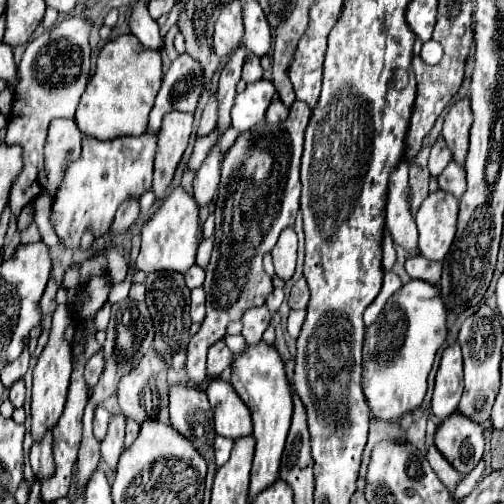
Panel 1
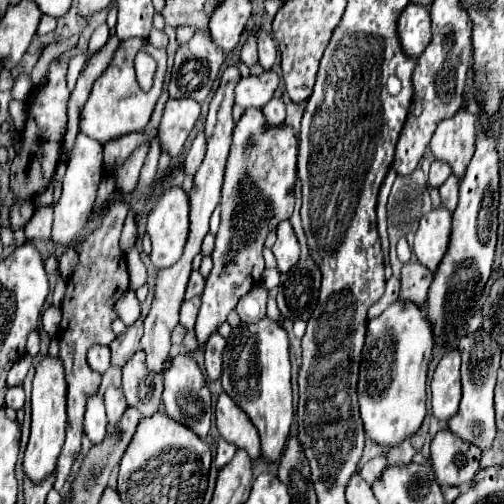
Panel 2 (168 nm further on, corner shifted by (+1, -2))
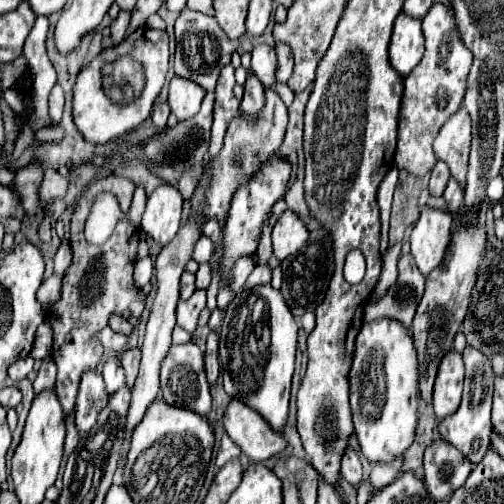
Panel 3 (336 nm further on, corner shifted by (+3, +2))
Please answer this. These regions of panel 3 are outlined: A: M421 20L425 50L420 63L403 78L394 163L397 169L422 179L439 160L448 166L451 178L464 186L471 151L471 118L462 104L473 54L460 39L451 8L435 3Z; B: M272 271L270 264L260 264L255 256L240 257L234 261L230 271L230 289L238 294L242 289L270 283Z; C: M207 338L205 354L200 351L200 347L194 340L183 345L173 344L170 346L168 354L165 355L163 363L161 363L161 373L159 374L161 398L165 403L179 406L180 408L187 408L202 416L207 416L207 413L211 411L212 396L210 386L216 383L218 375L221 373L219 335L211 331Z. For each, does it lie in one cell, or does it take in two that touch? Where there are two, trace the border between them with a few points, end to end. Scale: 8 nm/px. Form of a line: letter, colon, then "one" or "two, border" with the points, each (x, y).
A: two, border (462, 105), (441, 126), (433, 139), (432, 148), (438, 159)
B: two, border (257, 262), (245, 280), (244, 286), (246, 288)
C: two, border (205, 354), (204, 374), (209, 386)

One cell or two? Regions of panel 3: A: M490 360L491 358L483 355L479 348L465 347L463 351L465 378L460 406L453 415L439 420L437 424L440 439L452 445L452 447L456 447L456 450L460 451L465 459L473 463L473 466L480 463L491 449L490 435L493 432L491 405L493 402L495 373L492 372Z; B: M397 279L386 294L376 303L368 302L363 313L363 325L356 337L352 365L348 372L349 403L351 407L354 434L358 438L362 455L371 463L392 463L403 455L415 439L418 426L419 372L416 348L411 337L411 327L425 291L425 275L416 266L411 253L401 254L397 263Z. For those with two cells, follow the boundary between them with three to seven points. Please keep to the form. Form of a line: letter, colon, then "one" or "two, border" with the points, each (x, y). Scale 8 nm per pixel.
A: one
B: two, border (363, 322), (371, 321), (375, 318), (394, 318), (409, 331)

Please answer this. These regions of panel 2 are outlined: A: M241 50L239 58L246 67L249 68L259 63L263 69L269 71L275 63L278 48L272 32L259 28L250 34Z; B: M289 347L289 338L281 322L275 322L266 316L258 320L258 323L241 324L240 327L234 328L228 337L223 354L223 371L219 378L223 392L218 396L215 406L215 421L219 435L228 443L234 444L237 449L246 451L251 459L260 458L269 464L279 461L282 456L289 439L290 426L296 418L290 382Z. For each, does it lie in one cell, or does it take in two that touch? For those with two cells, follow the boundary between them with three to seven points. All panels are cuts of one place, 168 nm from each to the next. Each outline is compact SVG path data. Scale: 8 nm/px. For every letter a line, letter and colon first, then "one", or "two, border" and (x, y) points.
A: two, border (254, 32), (256, 47), (258, 62)
B: two, border (223, 392), (245, 412), (257, 430), (260, 458)

